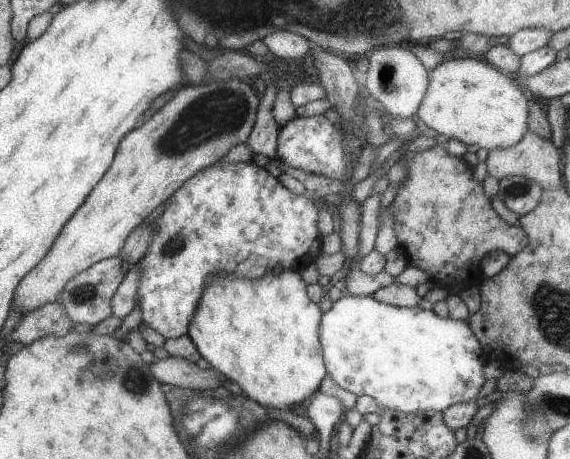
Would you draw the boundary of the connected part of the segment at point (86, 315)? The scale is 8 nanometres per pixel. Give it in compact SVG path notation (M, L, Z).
M117 257L101 260L93 264L85 271L74 275L59 292L59 298L55 302L61 304L61 308L65 308L67 318L73 324L93 324L96 325L101 320L111 316L111 298L122 282L123 274L121 274L121 260Z

